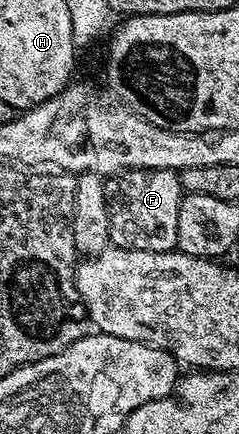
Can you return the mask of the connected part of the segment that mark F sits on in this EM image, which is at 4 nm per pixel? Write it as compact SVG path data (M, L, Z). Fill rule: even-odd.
M127 169L113 178L114 186L108 189L110 211L110 239L119 249L135 249L136 251L156 251L169 253L178 244L176 239L176 215L178 202L184 194L178 182L178 173L173 169Z

